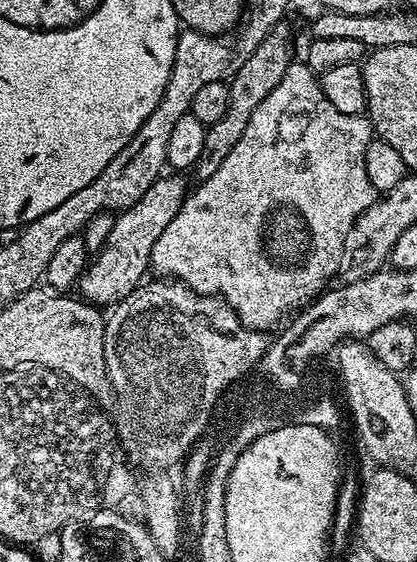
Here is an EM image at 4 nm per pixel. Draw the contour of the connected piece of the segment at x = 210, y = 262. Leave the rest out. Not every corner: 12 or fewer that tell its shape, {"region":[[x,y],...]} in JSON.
{"region":[[292,61],[151,252],[269,332],[378,201]]}

